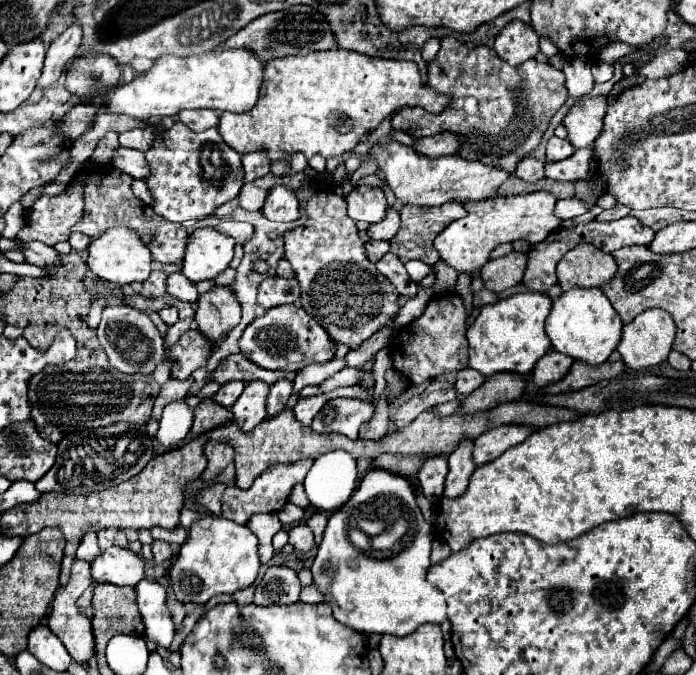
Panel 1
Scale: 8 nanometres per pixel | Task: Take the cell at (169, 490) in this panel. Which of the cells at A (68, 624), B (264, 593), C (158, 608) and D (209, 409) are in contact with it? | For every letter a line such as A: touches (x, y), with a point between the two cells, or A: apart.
A: touches (69, 575)
B: apart
C: apart
D: touches (198, 436)

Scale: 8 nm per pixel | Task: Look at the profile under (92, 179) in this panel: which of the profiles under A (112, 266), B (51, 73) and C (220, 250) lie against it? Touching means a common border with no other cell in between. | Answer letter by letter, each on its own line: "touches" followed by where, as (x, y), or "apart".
A: touches (137, 237)
B: apart
C: touches (185, 251)

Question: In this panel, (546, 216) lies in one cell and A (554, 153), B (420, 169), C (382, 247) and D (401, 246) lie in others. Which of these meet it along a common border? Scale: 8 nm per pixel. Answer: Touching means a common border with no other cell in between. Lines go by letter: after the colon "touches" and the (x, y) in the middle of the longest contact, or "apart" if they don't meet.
A: apart
B: touches (479, 200)
C: apart
D: touches (444, 228)

